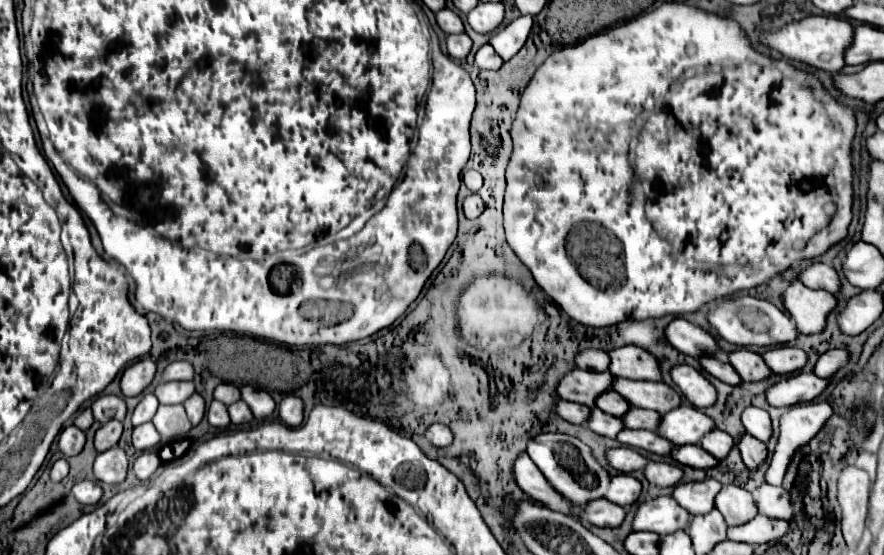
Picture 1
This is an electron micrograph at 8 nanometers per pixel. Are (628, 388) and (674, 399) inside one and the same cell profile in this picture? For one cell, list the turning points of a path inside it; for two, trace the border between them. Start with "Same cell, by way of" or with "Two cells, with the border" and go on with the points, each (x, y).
Same cell, by way of (665, 402)

